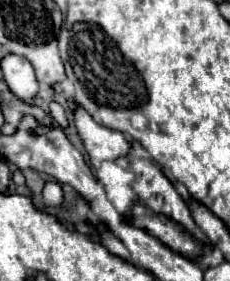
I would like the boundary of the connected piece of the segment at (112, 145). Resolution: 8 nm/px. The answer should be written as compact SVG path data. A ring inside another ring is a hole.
M83 107L75 109L75 127L95 169L101 167L101 161L117 159L131 151L131 139L127 135L97 125Z

